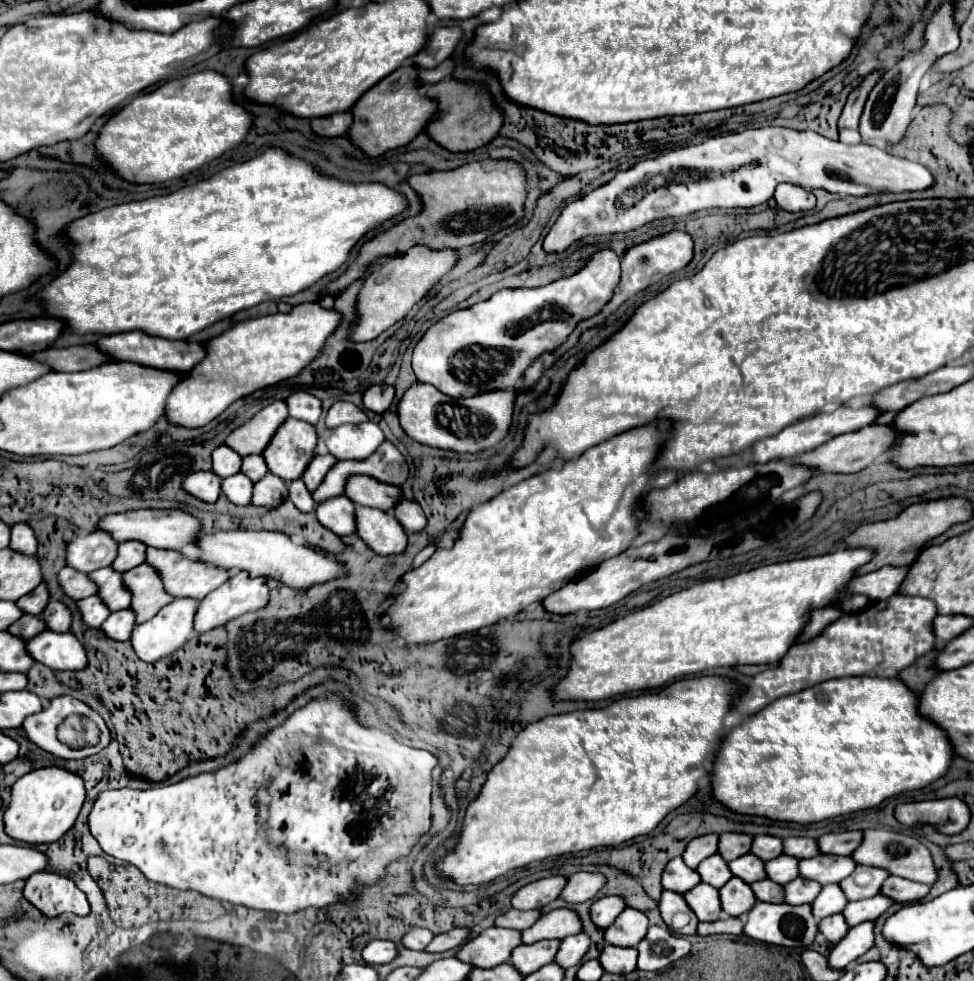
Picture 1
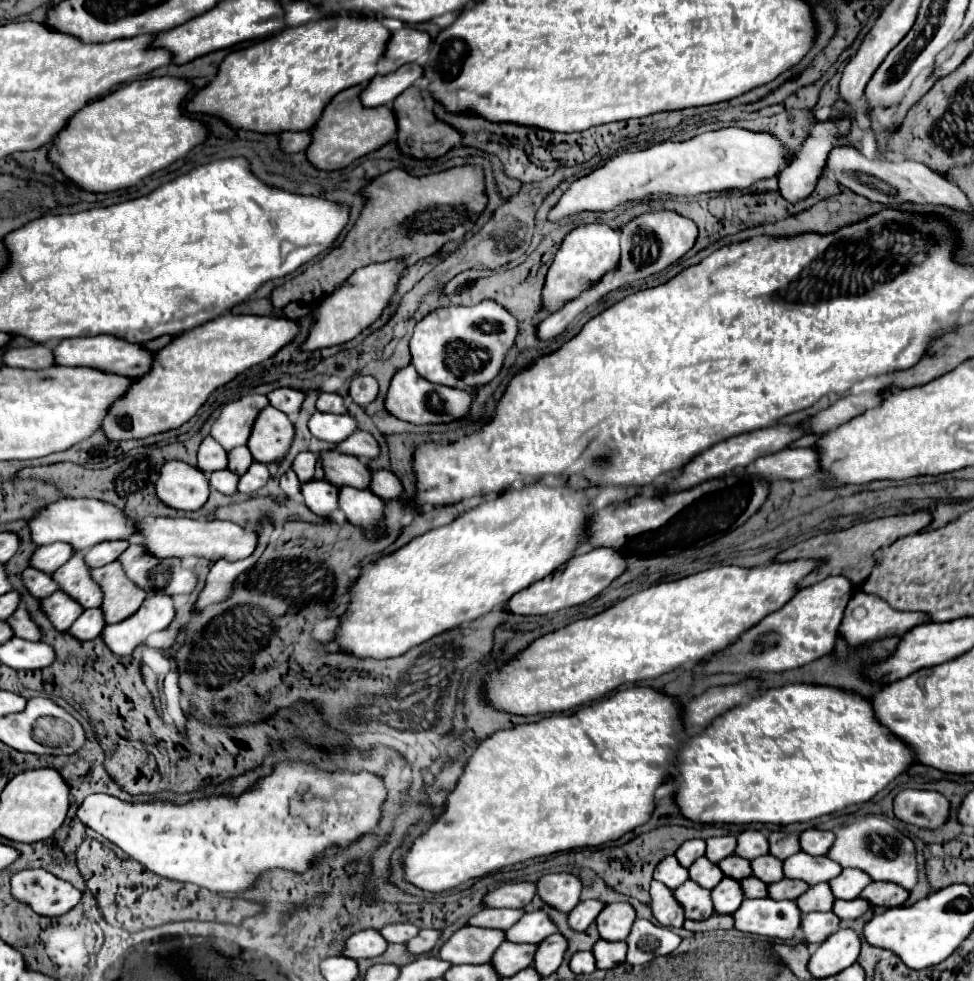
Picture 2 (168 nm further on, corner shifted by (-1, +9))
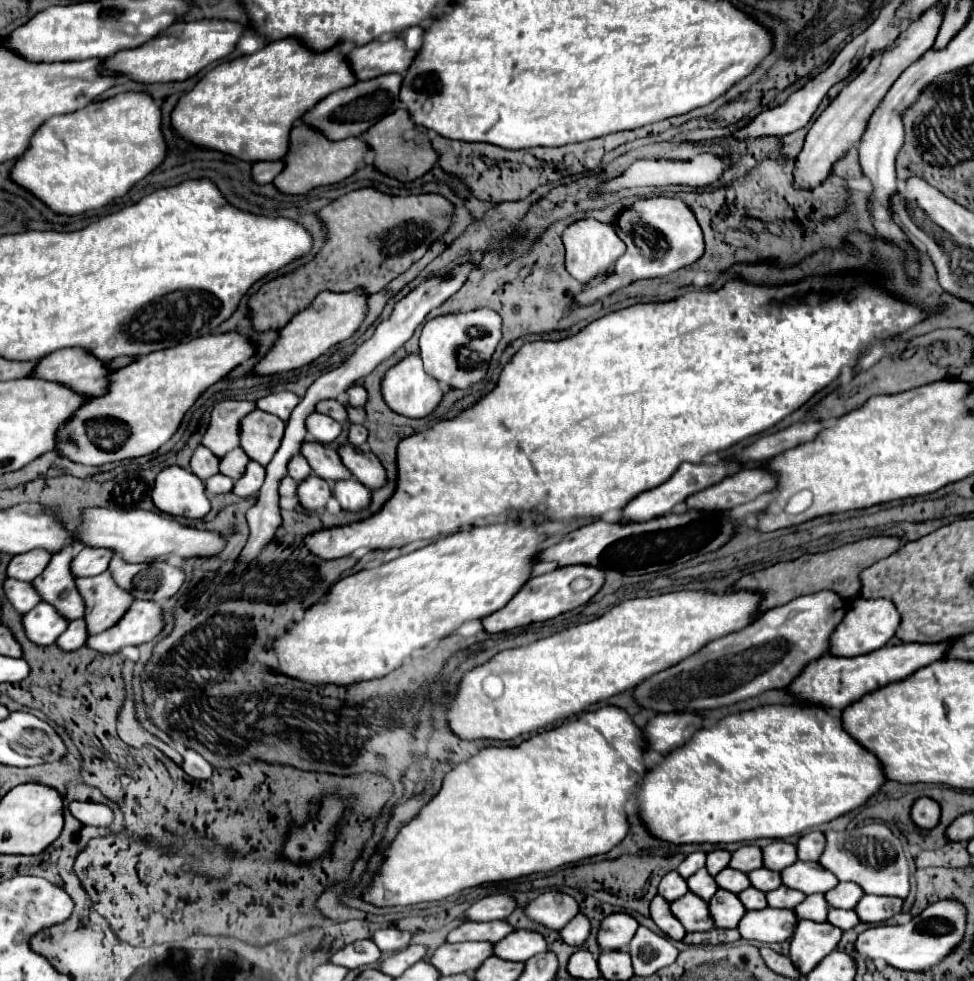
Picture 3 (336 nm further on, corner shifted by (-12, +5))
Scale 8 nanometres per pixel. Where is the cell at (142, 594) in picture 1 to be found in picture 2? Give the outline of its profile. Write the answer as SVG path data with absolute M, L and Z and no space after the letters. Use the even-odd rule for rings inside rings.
M110 562L108 566L94 568L92 578L96 578L104 590L102 610L108 624L126 620L146 600L146 592L126 576L120 562Z

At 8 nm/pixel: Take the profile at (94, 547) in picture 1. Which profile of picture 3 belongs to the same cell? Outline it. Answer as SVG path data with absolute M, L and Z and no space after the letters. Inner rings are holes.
M35 548L25 554L17 554L7 564L7 578L31 582L31 578L35 578L35 574L39 574L39 570L47 566L47 558L51 558L51 552L43 548Z

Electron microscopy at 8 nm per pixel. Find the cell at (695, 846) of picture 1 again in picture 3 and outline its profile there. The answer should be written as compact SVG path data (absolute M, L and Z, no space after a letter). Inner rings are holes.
M693 852L679 864L677 872L679 872L681 878L689 878L691 874L695 874L703 866L705 866L705 854L703 852Z

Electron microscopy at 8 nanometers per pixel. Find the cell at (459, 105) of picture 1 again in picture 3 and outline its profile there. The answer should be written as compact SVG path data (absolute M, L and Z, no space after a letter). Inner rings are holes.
M395 110L395 114L389 114L387 118L379 120L365 134L361 134L361 138L371 148L371 152L375 152L375 170L393 176L401 182L411 182L435 166L435 150L431 150L425 134L425 128L415 126L411 122L407 110Z

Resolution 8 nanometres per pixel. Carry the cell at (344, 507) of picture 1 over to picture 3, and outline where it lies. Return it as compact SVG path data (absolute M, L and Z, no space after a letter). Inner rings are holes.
M311 474L311 476L307 476L305 480L299 482L299 486L297 486L297 498L299 498L299 504L303 508L305 506L309 510L325 508L325 502L331 498L331 486L323 478Z

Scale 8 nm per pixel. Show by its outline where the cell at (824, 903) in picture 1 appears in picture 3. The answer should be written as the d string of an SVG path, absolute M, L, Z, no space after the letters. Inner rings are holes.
M811 894L799 906L795 906L793 912L799 920L823 922L823 920L827 920L827 910L829 910L829 906L827 906L823 894Z

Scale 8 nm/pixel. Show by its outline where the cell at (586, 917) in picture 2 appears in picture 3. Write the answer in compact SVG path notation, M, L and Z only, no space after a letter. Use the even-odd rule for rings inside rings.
M577 914L571 922L567 922L567 926L563 930L559 930L559 936L565 944L569 946L581 946L585 942L585 938L591 932L591 922L587 920L585 914Z

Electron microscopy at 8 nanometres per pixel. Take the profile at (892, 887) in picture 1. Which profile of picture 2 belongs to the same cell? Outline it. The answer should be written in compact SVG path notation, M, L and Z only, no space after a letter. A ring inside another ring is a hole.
M872 882L864 888L864 894L860 894L862 898L868 898L874 906L900 906L908 900L910 892L894 882Z

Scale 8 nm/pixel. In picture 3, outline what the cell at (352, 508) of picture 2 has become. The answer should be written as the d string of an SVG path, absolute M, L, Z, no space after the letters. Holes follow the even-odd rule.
M353 478L333 482L331 490L337 502L341 504L341 508L345 510L361 510L369 504L369 498L371 498L371 492L361 482L355 482Z

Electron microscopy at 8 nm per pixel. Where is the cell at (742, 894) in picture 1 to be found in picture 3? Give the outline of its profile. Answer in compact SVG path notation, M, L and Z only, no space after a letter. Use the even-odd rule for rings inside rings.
M717 890L709 900L709 914L717 928L737 928L739 920L745 914L739 898L727 890Z

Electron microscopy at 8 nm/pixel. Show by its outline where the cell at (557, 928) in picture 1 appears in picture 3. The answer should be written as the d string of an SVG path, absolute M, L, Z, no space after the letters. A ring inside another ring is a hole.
M513 930L493 946L493 956L509 962L527 962L539 952L547 952L547 944L541 934L531 930Z

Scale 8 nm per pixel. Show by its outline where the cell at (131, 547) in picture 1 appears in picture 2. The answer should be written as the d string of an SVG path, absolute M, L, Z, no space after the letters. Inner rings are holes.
M114 540L114 542L100 542L92 550L86 552L86 562L90 568L100 568L114 562L126 548L130 546L128 540Z

